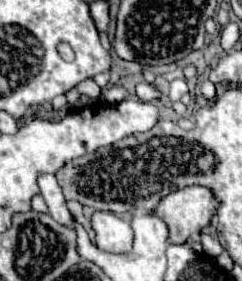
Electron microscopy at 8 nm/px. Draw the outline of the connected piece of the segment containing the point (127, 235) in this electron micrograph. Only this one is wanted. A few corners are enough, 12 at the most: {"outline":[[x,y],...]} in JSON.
{"outline":[[94,213],[98,248],[129,251],[133,230],[114,213]]}

